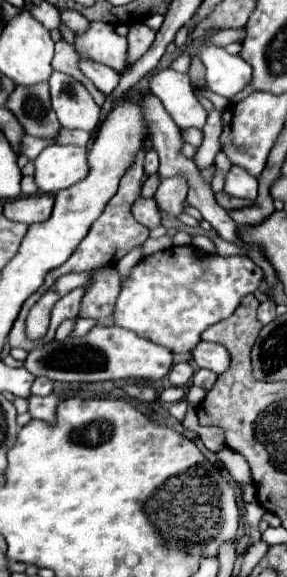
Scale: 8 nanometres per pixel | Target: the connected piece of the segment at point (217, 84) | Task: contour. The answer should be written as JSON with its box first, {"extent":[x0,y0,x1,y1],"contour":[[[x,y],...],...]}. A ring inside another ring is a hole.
{"extent":[200,47,252,99],"contour":[[[206,47],[200,53],[206,67],[206,85],[210,91],[232,99],[252,83],[252,67],[236,55],[226,53],[222,47]]]}

